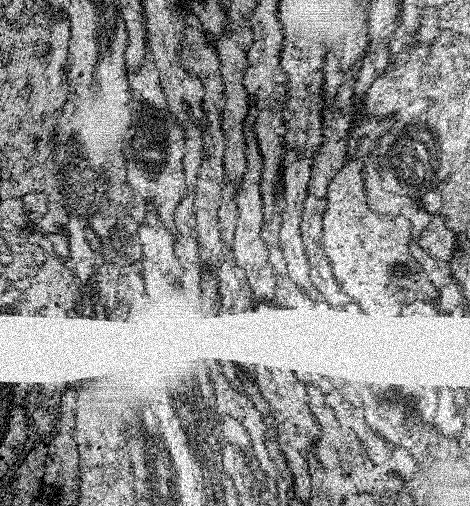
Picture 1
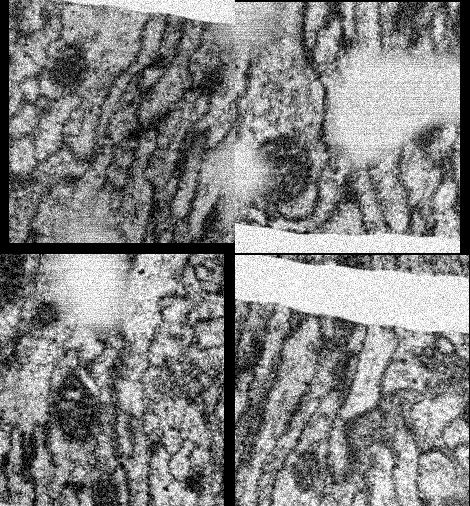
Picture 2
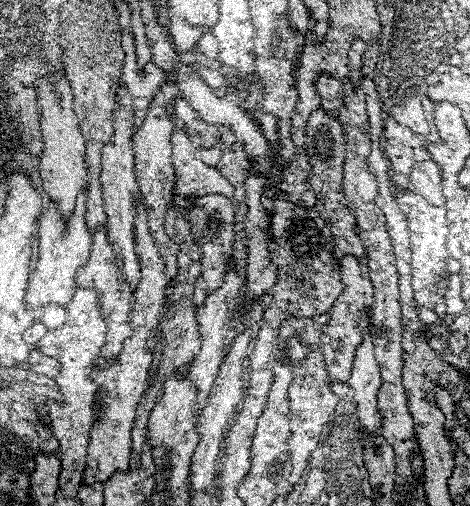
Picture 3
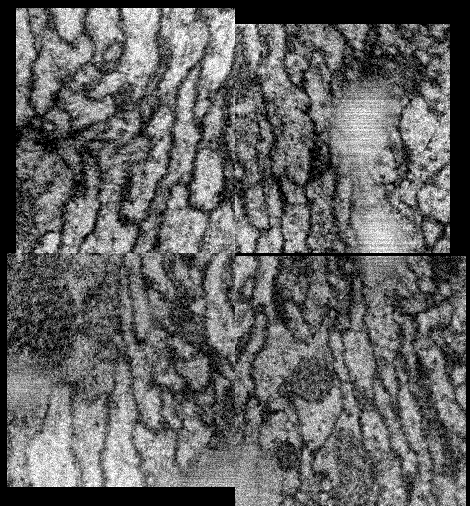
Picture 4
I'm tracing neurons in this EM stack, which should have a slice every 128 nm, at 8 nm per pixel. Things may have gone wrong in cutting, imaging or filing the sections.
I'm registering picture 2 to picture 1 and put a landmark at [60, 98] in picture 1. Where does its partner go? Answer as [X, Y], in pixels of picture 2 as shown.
[159, 357]

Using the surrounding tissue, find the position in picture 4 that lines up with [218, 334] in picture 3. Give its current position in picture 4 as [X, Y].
[222, 113]

